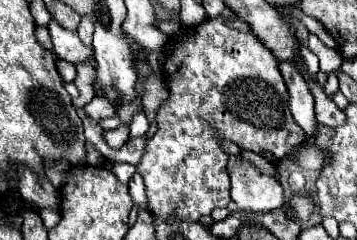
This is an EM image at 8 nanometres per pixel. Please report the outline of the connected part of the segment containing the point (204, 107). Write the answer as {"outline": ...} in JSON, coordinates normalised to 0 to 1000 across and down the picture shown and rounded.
{"outline":[[[622,67],[571,83],[532,117],[504,175],[476,183],[454,267],[454,308],[471,317],[476,408],[443,450],[443,550],[415,583],[409,642],[387,683],[387,717],[409,767],[415,875],[431,900],[549,925],[599,867],[633,867],[644,850],[644,742],[633,717],[639,658],[616,617],[616,583],[650,583],[672,617],[723,642],[756,633],[768,667],[790,667],[852,583],[852,542],[807,467],[807,375],[784,317],[773,233],[762,233],[717,150],[639,117]]]}

